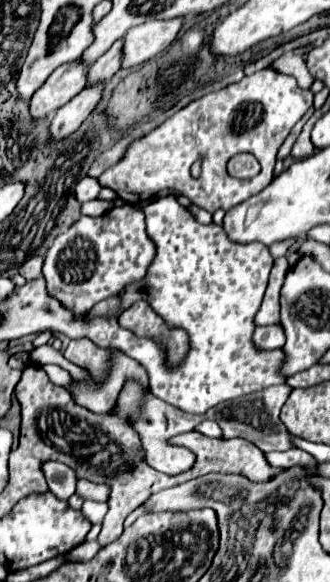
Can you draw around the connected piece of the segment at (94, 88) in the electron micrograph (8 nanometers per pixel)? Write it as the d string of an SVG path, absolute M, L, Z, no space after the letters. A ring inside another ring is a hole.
M99 83L99 85L87 85L65 107L61 107L61 109L55 111L55 115L51 119L51 125L49 125L49 141L51 143L61 141L61 139L73 135L83 125L83 121L89 117L89 113L99 103L103 87L105 87L103 83Z

